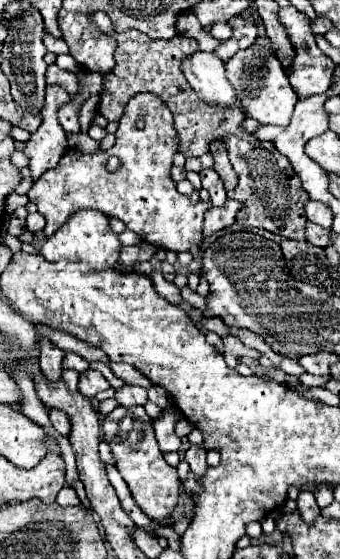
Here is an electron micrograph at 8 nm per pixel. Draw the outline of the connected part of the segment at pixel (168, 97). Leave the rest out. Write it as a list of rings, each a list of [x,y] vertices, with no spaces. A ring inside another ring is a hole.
[[[138,30],[116,34],[116,40],[118,40],[118,48],[114,52],[116,66],[112,72],[104,74],[98,114],[114,122],[114,120],[120,120],[124,106],[138,92],[158,94],[174,114],[174,124],[180,136],[178,152],[182,152],[184,156],[198,158],[204,152],[208,152],[210,142],[222,140],[226,144],[230,162],[240,178],[238,188],[234,188],[232,194],[228,194],[232,200],[242,202],[242,208],[236,216],[238,224],[250,226],[250,228],[262,228],[290,240],[306,240],[304,206],[310,198],[304,192],[302,182],[292,170],[288,158],[284,158],[272,146],[272,142],[262,142],[254,134],[248,134],[242,128],[242,122],[244,122],[242,110],[236,110],[236,106],[230,106],[228,110],[224,110],[222,106],[208,106],[188,86],[180,70],[180,64],[182,64],[182,58],[198,50],[198,42],[194,38],[186,38],[180,34],[174,36],[172,40],[152,40]]]

